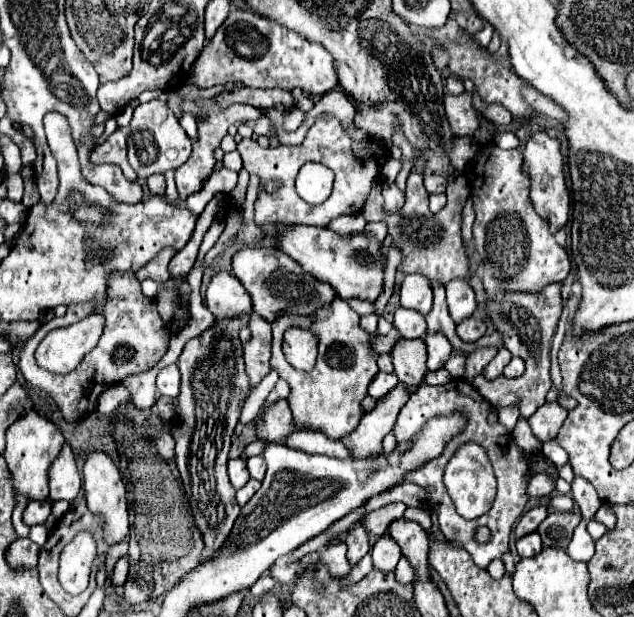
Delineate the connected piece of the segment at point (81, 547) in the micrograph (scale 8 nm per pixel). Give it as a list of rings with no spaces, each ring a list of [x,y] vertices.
[[[78,531],[78,535],[62,549],[58,581],[70,595],[80,595],[88,587],[90,571],[96,561],[96,539],[92,531]]]

